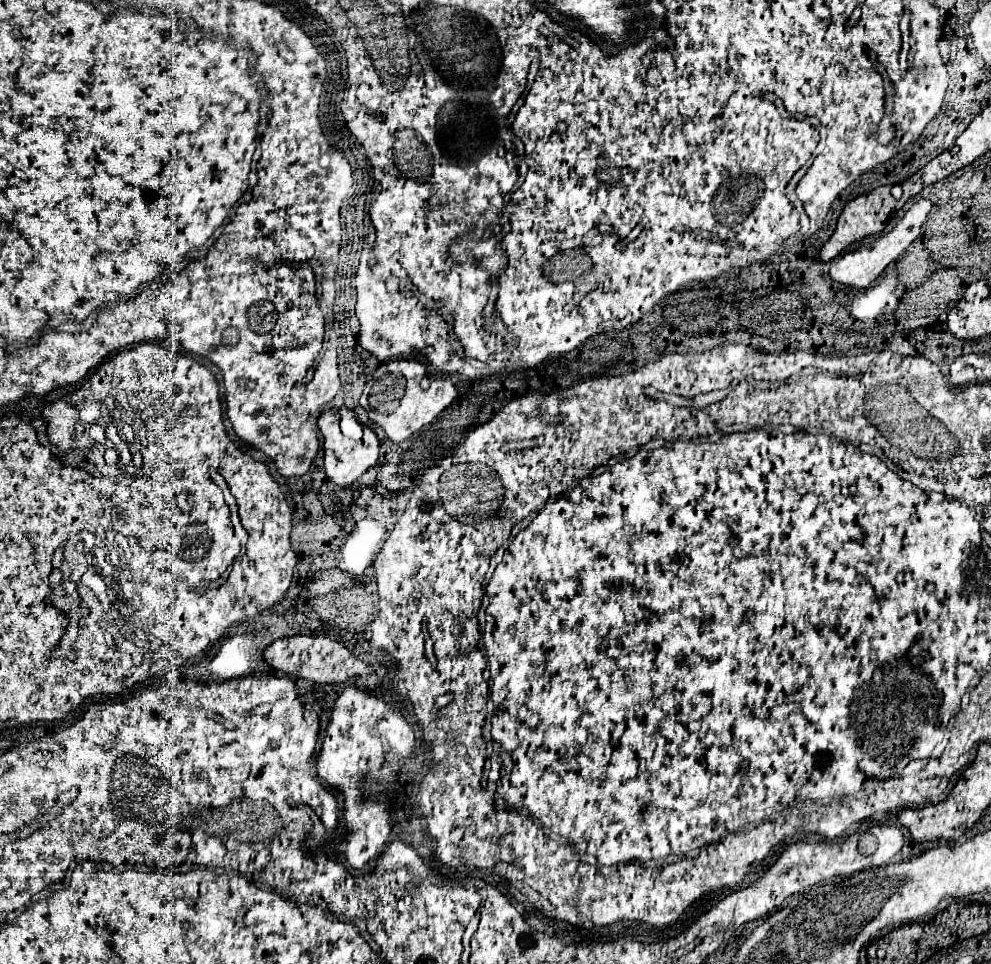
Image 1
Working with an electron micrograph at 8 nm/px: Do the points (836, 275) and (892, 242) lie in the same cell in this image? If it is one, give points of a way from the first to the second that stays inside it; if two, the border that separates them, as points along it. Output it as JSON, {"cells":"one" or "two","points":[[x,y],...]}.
{"cells":"one","points":[[866,264]]}

